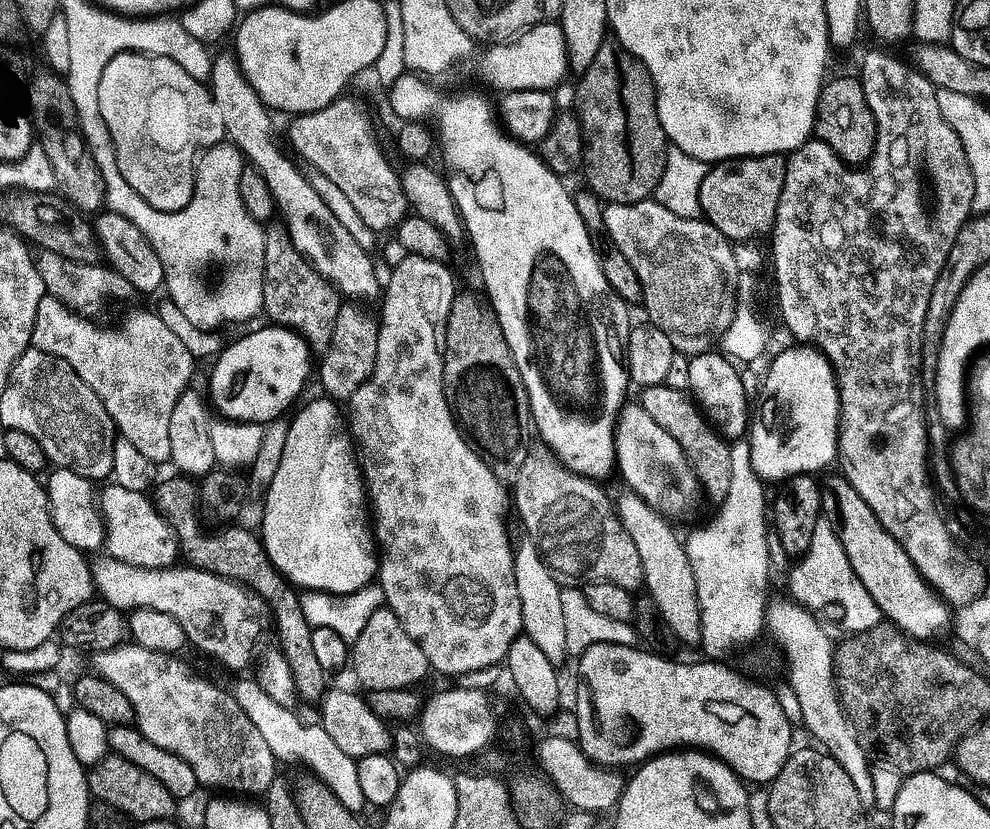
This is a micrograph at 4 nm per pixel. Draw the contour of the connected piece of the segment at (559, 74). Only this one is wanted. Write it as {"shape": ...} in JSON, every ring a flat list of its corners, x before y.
{"shape":[[559,23,540,24,531,32,524,32,511,44,497,44,489,47,480,60,480,76,500,94,525,92,526,90,556,90,556,87,570,76,568,47,564,31]]}

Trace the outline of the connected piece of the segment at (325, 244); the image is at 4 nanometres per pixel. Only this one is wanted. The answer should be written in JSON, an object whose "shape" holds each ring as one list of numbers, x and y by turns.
{"shape":[[235,55,216,56,210,64,210,91,220,104,220,120,224,120,227,139,242,153,249,165,260,172,268,183,273,202,279,215,284,215,283,227,287,228,292,244,311,264,323,280,328,281,341,297,352,302,379,301,382,296,382,280,376,277,373,257,354,242,349,231,338,222,317,191,310,186,307,175,299,172,295,164,284,157,278,145,264,145,264,103,250,86]]}

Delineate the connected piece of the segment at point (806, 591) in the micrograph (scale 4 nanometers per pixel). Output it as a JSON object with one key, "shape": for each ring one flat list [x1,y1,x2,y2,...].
{"shape":[[830,530,813,533,808,549,800,558,802,560,790,574,791,599,806,608,814,608,818,602,832,602,844,607,844,616,848,623,856,624,857,633,877,628,882,620,880,608,862,586,861,580,856,578,839,535]]}

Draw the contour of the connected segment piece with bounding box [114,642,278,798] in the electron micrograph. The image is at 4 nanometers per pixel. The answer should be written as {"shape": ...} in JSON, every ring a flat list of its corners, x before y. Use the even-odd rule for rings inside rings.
{"shape":[[128,642,116,648,114,675,117,678,115,677,114,683,116,689,126,694,130,702,135,727,146,739,154,742,154,746,162,746,162,750,170,750,170,754,187,760,198,782,205,789,221,788,224,791,221,793,224,794,243,794,248,798,263,797,278,779,276,773,278,761,270,746,266,746,266,738,258,734,258,726,254,726,254,722,250,722,242,706,238,706,235,695,228,693,227,696,222,689,215,688,212,684,203,684,200,680,194,680,176,666,172,674,173,665,168,660,167,655,141,648,135,642]]}

